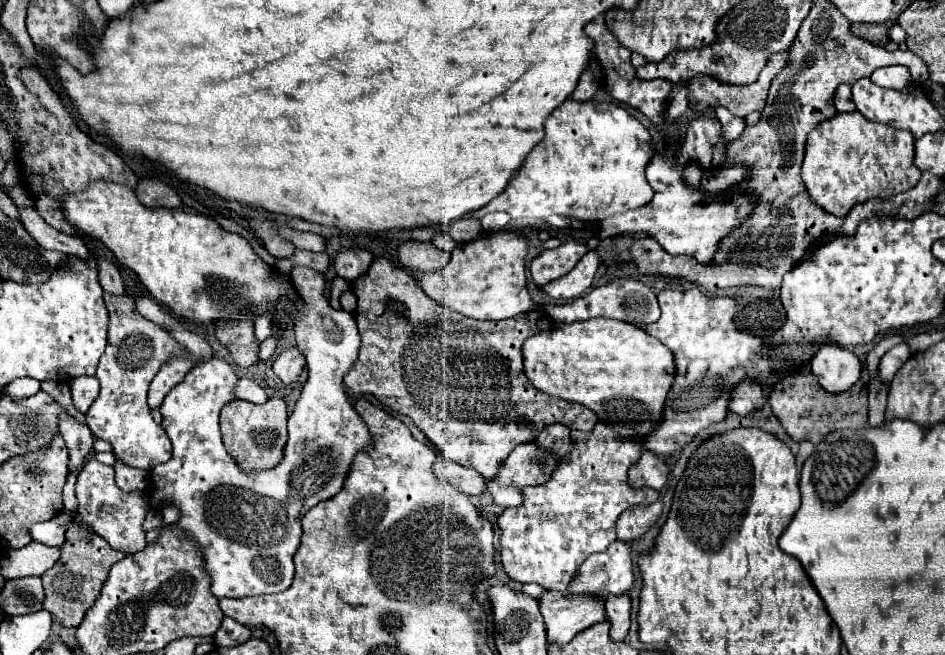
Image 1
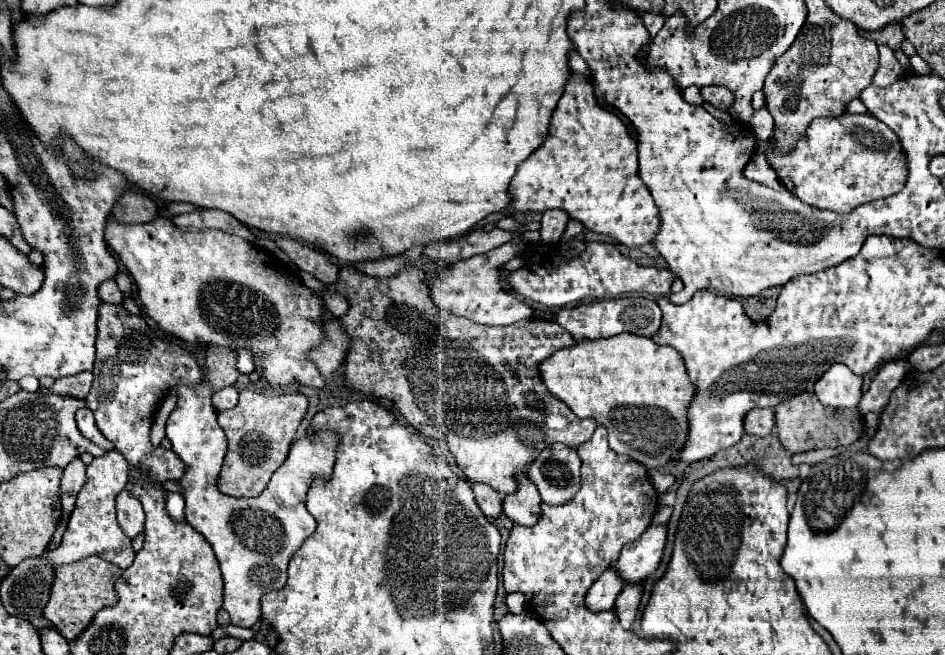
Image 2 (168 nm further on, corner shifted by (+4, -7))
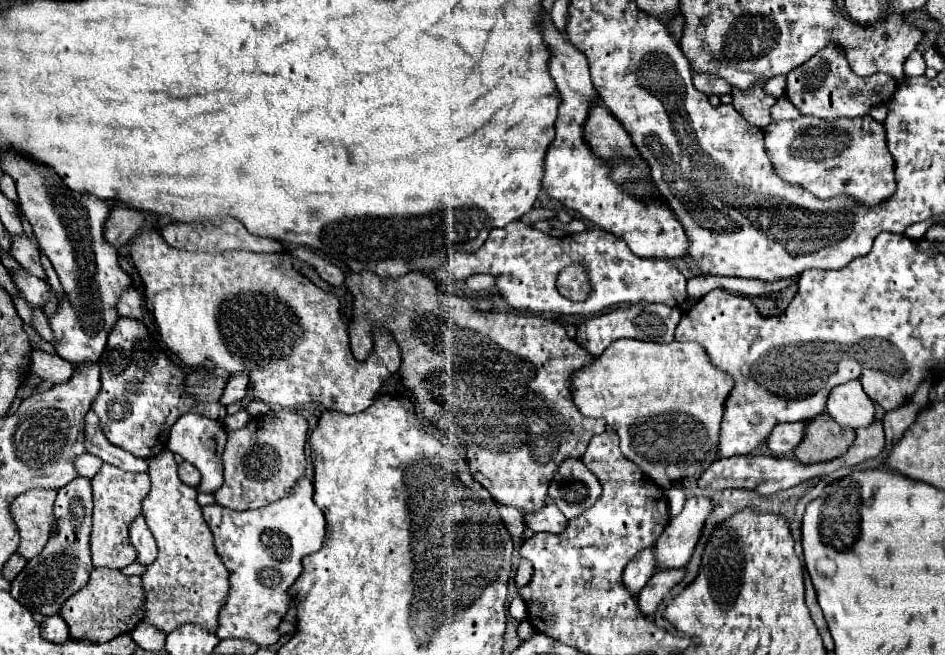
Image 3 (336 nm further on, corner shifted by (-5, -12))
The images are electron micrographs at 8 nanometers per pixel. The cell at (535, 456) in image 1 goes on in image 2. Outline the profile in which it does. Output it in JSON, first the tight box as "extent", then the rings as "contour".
{"extent":[504,477,540,525],"contour":[[[518,477],[518,493],[504,499],[504,515],[518,525],[536,525],[540,517],[540,493],[534,489],[534,483],[528,477]]]}

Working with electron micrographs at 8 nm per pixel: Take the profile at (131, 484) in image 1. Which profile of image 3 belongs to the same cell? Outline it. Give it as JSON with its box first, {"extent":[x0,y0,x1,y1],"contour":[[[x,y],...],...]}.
{"extent":[129,516,157,564],"contour":[[[137,516],[133,520],[133,524],[129,526],[129,536],[131,536],[131,544],[137,550],[137,562],[141,564],[151,564],[157,558],[157,544],[155,538],[151,534],[151,530],[147,528],[147,522],[143,516]]]}

